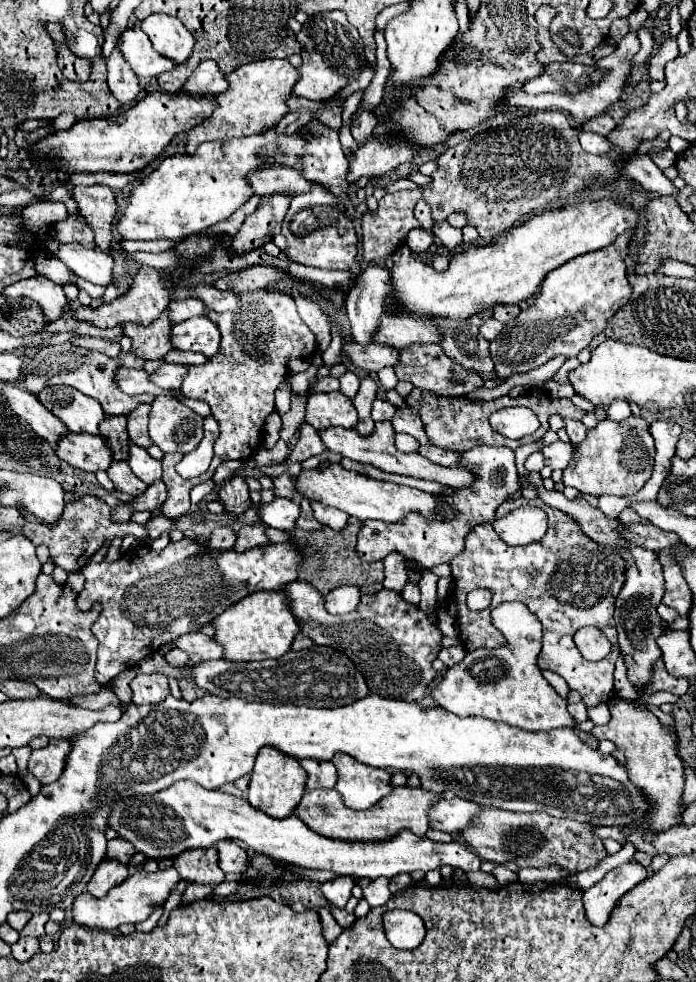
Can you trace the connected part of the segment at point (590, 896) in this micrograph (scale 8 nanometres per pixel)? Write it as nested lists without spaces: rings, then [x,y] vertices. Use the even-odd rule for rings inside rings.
[[[626,862],[614,870],[610,870],[600,882],[596,882],[592,888],[584,892],[584,908],[586,918],[594,926],[604,926],[614,910],[614,904],[630,892],[634,886],[638,886],[648,872],[640,868],[640,864]]]

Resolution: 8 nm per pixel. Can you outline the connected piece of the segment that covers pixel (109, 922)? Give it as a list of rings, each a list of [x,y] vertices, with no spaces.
[[[174,868],[158,870],[154,874],[138,870],[136,874],[128,876],[120,886],[112,888],[104,898],[94,898],[88,892],[80,894],[72,908],[74,922],[80,926],[86,926],[86,928],[100,928],[100,930],[114,930],[126,922],[130,922],[130,924],[144,922],[158,906],[166,904],[166,900],[170,898],[170,894],[178,882],[180,882],[180,874]]]

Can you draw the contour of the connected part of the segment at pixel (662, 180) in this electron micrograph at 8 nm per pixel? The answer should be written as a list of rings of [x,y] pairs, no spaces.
[[[636,154],[624,160],[622,164],[624,174],[630,174],[632,180],[640,182],[644,190],[654,190],[664,196],[672,196],[678,192],[678,188],[662,174],[662,170],[650,160],[648,154]]]

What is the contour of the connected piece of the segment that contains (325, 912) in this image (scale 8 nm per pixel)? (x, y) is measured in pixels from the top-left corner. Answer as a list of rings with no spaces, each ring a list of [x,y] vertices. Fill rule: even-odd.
[[[322,908],[322,910],[320,910],[320,922],[322,922],[324,940],[326,940],[328,944],[332,944],[332,942],[338,938],[338,934],[342,932],[342,928],[334,922],[334,916],[332,916],[332,912],[330,912],[328,908]]]

